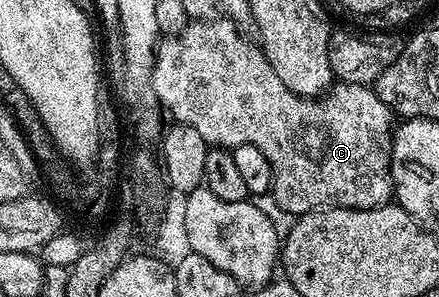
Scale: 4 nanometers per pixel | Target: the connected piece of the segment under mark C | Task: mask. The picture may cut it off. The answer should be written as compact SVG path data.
M219 17L211 19L208 23L192 21L179 35L163 38L159 42L154 56L154 66L150 68L148 84L149 90L154 90L158 97L157 102L163 108L166 106L175 115L174 119L177 122L186 123L196 129L210 147L233 149L240 145L256 145L256 149L260 149L260 153L264 153L264 157L268 157L268 165L272 165L272 177L274 178L272 196L278 202L280 209L286 210L293 217L307 215L310 211L317 211L324 207L372 209L373 207L387 206L394 193L394 179L390 176L390 149L394 142L396 116L388 104L380 101L377 90L364 83L338 81L321 97L307 97L292 93L288 89L288 85L284 85L284 81L280 81L280 77L276 77L276 69L272 69L272 65L266 60L266 56L262 54L261 50L257 46L253 47L242 35L245 34L240 33L239 28L235 27L229 19Z

